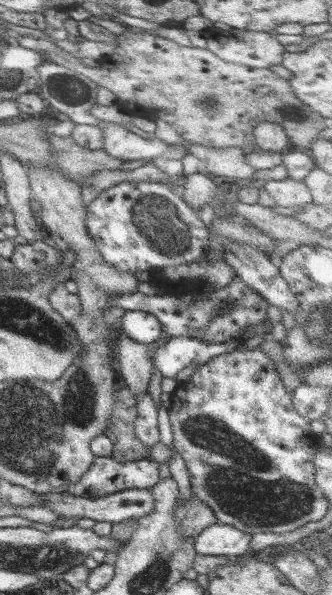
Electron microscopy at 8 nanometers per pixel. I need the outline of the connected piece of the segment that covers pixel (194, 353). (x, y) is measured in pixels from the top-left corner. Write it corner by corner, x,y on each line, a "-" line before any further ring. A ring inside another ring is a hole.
265,317
261,323
243,331
239,338
224,343
207,344
186,336
169,338
154,350
152,365
162,377
174,379
181,369
189,366
197,368
213,357
233,352
237,345
244,344
249,338
263,336
269,333
269,329
271,329
271,323

